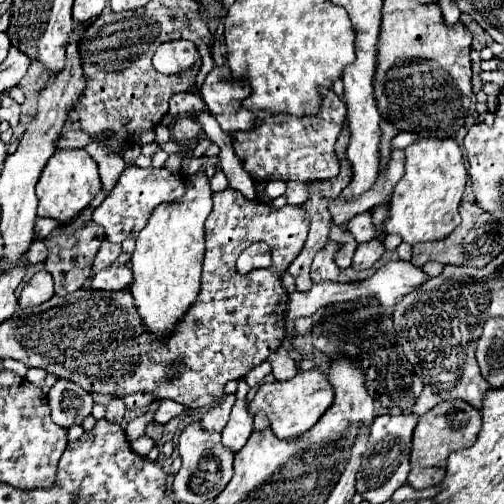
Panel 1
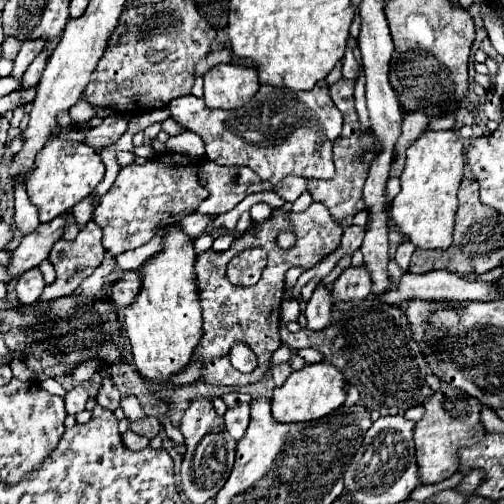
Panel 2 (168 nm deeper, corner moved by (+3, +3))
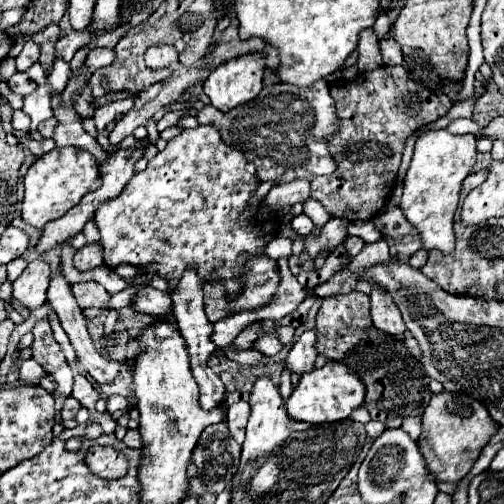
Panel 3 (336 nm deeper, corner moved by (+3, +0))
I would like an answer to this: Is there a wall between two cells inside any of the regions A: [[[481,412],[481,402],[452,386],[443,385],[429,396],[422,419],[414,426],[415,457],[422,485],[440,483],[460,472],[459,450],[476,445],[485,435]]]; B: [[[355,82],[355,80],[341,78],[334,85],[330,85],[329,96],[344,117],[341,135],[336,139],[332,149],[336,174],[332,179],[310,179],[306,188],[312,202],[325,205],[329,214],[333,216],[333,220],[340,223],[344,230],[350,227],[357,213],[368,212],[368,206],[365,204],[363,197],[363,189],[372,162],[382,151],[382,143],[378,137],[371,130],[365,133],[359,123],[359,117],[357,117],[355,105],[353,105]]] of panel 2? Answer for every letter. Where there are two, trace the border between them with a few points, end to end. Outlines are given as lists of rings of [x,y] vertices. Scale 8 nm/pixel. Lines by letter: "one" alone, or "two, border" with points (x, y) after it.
A: one
B: one

